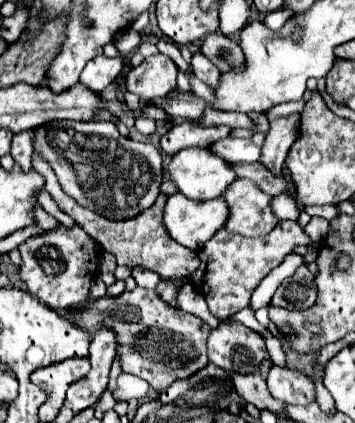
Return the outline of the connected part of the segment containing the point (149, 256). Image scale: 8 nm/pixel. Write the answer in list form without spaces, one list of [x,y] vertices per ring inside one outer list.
[[[34,152],[34,160],[32,160],[32,168],[36,172],[40,172],[46,178],[46,192],[54,198],[54,202],[60,206],[62,212],[66,212],[68,216],[72,216],[72,220],[84,228],[84,232],[88,232],[88,236],[92,236],[106,252],[110,252],[116,258],[118,266],[130,266],[130,268],[146,268],[152,270],[156,274],[160,274],[162,278],[180,278],[180,276],[188,276],[192,274],[198,266],[198,254],[194,250],[188,250],[184,246],[180,246],[178,242],[174,242],[168,236],[168,230],[164,228],[162,222],[162,212],[164,212],[164,204],[168,200],[166,194],[160,194],[156,198],[156,202],[152,204],[152,208],[144,210],[140,216],[132,218],[132,220],[124,220],[124,222],[116,222],[116,220],[104,220],[104,216],[98,216],[96,212],[88,210],[88,208],[80,208],[76,204],[76,200],[72,200],[68,194],[62,192],[56,174],[52,172],[50,164],[46,160],[42,160],[42,156],[38,152]]]

